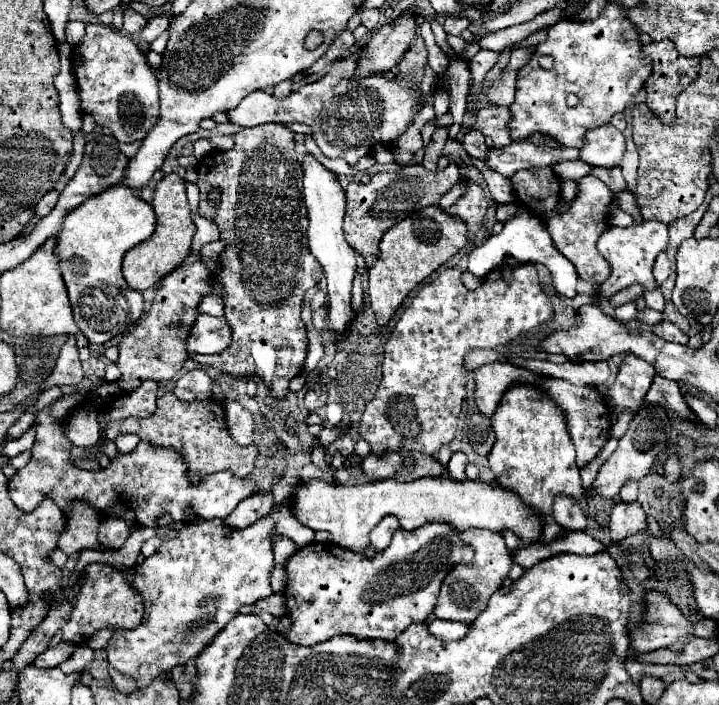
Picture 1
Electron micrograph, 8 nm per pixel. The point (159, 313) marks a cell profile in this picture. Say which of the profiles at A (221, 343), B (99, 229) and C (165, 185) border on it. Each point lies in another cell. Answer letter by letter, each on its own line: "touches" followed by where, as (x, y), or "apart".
A: touches (188, 334)
B: touches (134, 325)
C: touches (168, 272)

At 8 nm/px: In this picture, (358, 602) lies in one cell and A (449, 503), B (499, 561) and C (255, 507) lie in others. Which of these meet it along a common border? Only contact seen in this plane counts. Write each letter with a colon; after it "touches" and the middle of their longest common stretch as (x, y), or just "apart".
A: touches (433, 522)
B: touches (453, 567)
C: apart

